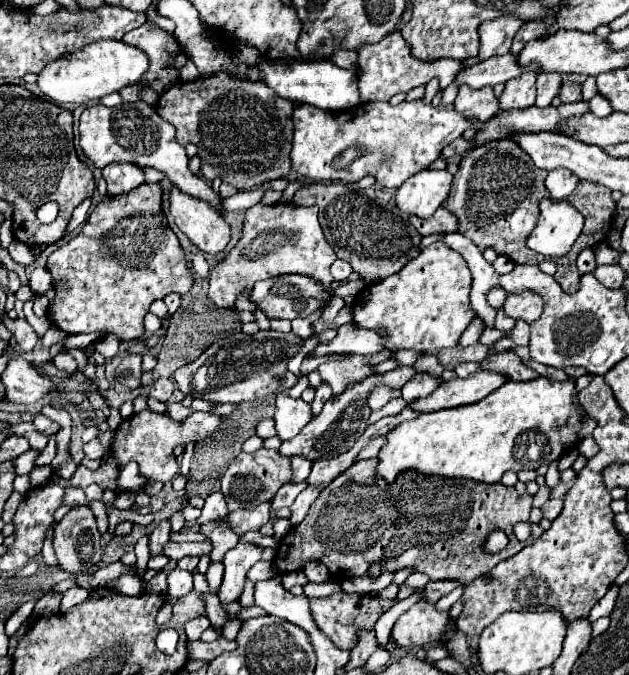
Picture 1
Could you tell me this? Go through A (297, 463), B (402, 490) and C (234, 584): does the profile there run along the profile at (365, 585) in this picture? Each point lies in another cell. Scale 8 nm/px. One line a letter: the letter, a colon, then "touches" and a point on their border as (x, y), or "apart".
A: apart
B: touches (356, 576)
C: apart

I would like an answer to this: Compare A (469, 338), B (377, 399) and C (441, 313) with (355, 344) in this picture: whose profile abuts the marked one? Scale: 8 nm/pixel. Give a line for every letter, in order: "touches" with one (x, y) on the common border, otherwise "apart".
A: apart
B: apart
C: touches (375, 333)

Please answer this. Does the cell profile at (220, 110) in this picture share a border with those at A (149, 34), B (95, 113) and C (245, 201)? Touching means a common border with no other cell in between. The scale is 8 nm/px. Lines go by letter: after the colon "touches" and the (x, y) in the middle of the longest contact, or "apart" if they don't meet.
A: touches (169, 88)
B: touches (171, 125)
C: touches (250, 187)

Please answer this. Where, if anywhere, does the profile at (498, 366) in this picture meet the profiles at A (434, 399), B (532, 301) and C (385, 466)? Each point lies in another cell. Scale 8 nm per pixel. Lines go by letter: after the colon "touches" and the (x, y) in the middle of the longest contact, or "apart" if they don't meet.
A: touches (495, 372)
B: apart
C: touches (525, 380)

